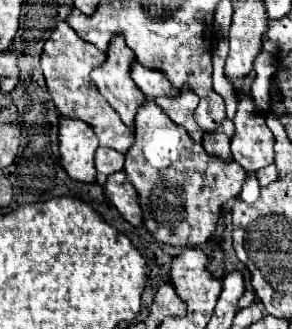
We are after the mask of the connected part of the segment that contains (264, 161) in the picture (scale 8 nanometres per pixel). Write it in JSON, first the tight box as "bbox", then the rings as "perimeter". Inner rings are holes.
{"bbox":[231,97,273,203],"perimeter":[[[241,97],[233,123],[235,123],[235,133],[233,133],[233,141],[231,141],[231,155],[233,155],[233,161],[237,161],[247,171],[247,175],[249,175],[247,183],[243,185],[241,197],[245,201],[253,203],[259,197],[259,189],[261,189],[259,183],[255,181],[255,171],[265,167],[265,165],[269,165],[269,163],[273,163],[273,133],[265,125],[265,121],[261,117],[261,111],[247,97]]]}

